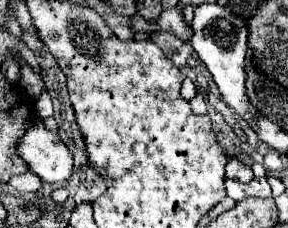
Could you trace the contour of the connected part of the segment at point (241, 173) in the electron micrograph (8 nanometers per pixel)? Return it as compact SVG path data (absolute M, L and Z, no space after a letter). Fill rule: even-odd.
M230 159L226 165L226 179L236 179L240 183L250 183L254 179L252 169L244 163L240 163L238 159Z

